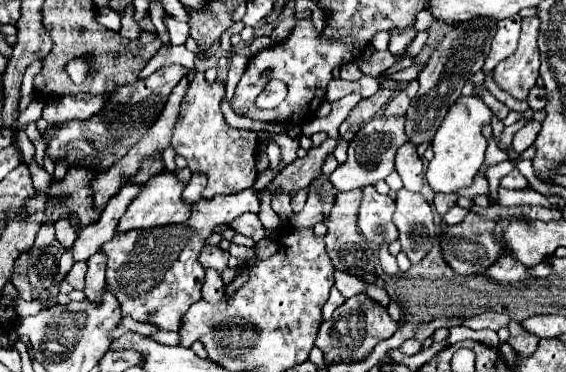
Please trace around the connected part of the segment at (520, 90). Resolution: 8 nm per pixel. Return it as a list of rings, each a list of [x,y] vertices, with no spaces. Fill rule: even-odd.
[[[524,18],[522,20],[522,32],[520,32],[520,44],[518,44],[516,52],[508,60],[502,60],[494,68],[494,82],[496,82],[496,86],[502,88],[504,92],[508,92],[516,100],[526,100],[528,98],[528,92],[534,88],[536,78],[540,74],[538,72],[540,70],[538,34],[540,34],[540,20],[538,18]]]

